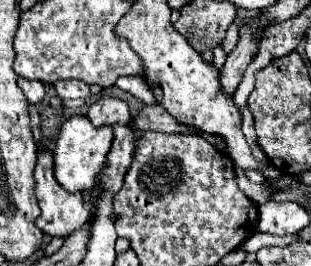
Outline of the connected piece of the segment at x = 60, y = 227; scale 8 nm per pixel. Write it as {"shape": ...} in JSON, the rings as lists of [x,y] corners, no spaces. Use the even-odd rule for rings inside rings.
{"shape":[[[38,152],[38,164],[36,164],[36,198],[38,198],[38,206],[40,206],[40,216],[36,218],[36,226],[52,236],[52,238],[66,238],[68,234],[72,234],[76,228],[80,228],[90,212],[86,208],[86,204],[82,202],[82,194],[70,194],[66,192],[54,178],[54,164],[52,164],[52,154],[50,152]]]}

